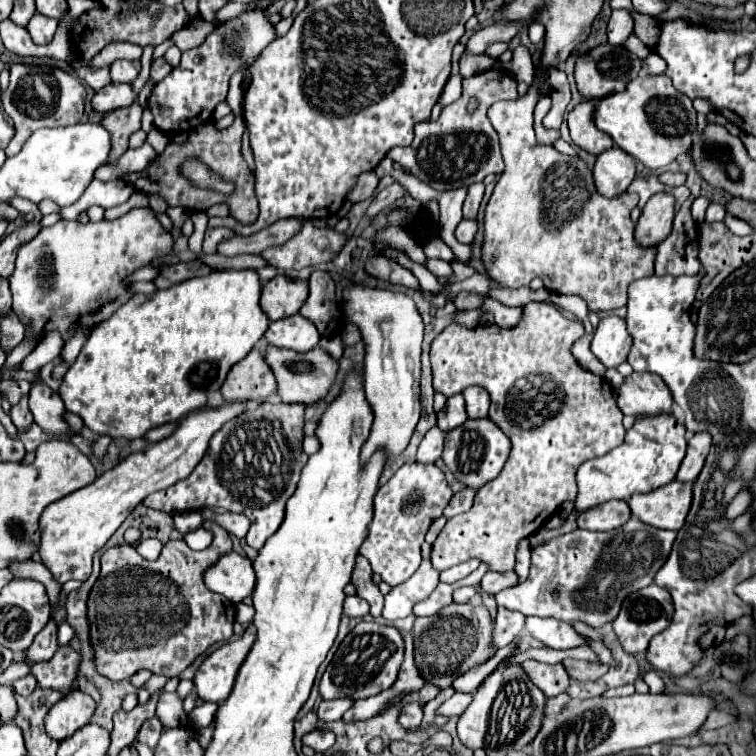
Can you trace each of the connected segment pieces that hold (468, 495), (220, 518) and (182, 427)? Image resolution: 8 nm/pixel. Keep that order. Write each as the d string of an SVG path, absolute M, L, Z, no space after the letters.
M464 487L460 493L454 493L454 497L450 499L444 515L450 519L454 515L466 513L472 507L472 503L474 503L474 495L476 495L476 489L470 489L470 487Z
M204 509L202 517L220 523L228 533L236 535L238 539L242 539L245 536L245 529L250 527L248 517L246 515L238 515L238 513L212 513L210 509Z
M232 401L214 409L204 407L192 411L178 423L170 437L148 445L140 453L132 453L122 463L98 477L92 485L48 505L40 519L40 557L42 563L54 573L54 579L58 583L66 583L70 579L86 581L92 573L94 553L106 545L106 541L112 537L112 533L116 533L116 529L132 513L132 509L150 493L172 487L176 481L188 477L208 451L212 435L222 429L226 421L236 419L244 411L246 401Z

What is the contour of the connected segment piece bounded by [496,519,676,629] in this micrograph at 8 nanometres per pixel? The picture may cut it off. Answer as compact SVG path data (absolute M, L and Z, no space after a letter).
M630 519L620 529L612 529L606 533L594 533L584 529L574 529L572 533L554 537L532 547L532 563L528 579L512 589L504 589L496 595L498 605L506 605L506 609L520 611L524 615L538 615L538 617L554 617L558 621L574 625L576 621L586 623L594 629L612 623L618 617L622 601L648 585L654 583L654 575L666 563L672 543L676 539L676 531L664 531L650 527L638 519Z

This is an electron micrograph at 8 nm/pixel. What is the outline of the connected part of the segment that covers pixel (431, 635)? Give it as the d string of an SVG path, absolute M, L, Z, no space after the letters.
M448 605L444 607L438 615L432 617L418 617L414 623L414 655L416 655L416 665L420 667L422 677L426 681L438 685L438 687L450 687L452 681L468 671L470 667L476 667L484 661L490 659L490 629L492 629L492 619L488 615L488 609L484 605Z

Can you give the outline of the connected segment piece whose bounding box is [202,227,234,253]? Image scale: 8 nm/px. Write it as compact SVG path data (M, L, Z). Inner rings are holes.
M218 227L218 229L206 229L206 235L204 235L204 245L202 245L202 249L206 251L206 253L216 253L216 245L220 243L220 241L226 241L226 239L230 239L230 237L234 237L234 233L230 231L230 229L226 229L226 227Z

